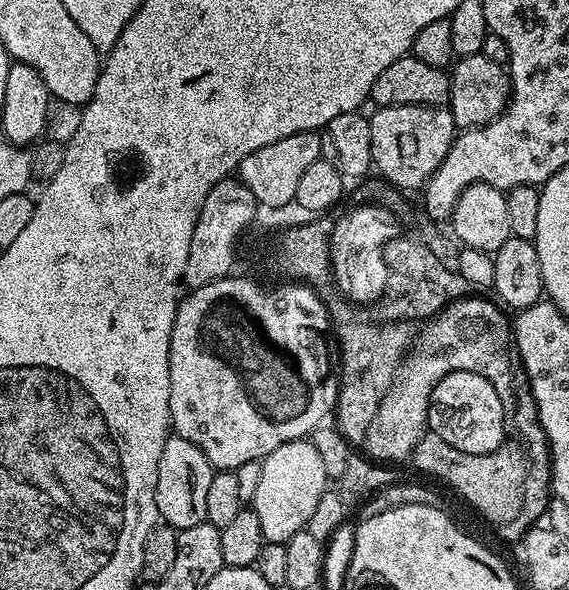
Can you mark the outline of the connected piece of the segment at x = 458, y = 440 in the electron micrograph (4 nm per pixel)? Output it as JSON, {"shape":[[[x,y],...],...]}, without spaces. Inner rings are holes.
{"shape":[[[454,370],[436,382],[428,396],[430,410],[426,413],[426,423],[429,432],[435,433],[444,443],[470,455],[488,455],[490,452],[495,452],[507,440],[508,409],[488,379],[473,374],[472,371]]]}

